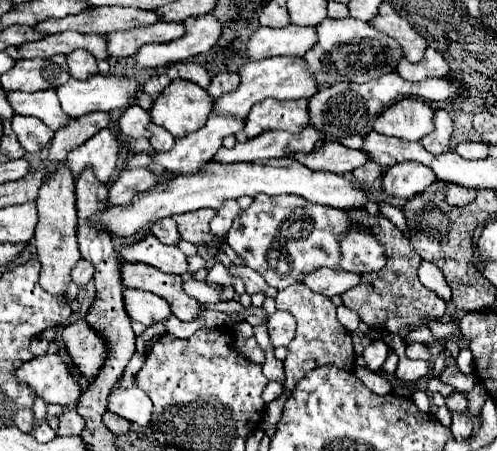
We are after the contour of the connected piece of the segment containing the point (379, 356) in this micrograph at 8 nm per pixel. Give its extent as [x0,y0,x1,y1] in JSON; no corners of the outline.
[363,339,387,371]

